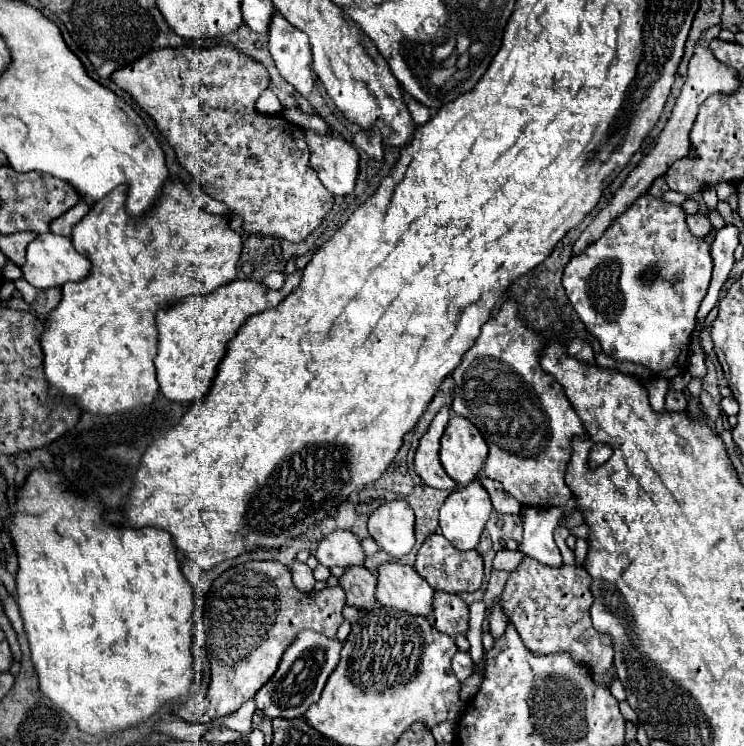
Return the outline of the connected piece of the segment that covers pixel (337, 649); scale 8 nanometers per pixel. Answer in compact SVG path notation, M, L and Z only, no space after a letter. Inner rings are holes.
M311 629L299 633L299 637L295 637L295 641L285 649L273 677L257 691L255 695L257 709L271 719L273 717L285 717L285 719L301 717L309 709L309 705L313 705L319 699L327 677L339 663L339 653L341 653L341 641L337 637L325 637L323 633L315 633ZM297 659L305 659L305 667L297 675L293 675L291 667Z

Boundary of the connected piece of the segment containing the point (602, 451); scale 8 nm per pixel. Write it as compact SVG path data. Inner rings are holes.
M595 445L589 457L589 465L601 465L603 461L607 461L609 455L611 455L611 449L607 445Z

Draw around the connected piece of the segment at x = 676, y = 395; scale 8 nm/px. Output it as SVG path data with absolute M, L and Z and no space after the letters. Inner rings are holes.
M669 389L665 395L665 409L669 411L683 411L687 407L687 399L681 391L673 391Z

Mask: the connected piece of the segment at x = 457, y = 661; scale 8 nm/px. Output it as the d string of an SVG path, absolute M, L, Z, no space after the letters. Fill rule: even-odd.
M457 651L455 657L451 659L451 669L453 669L453 673L457 675L459 681L467 679L467 677L473 673L473 661L471 661L469 653L461 653L461 651Z

